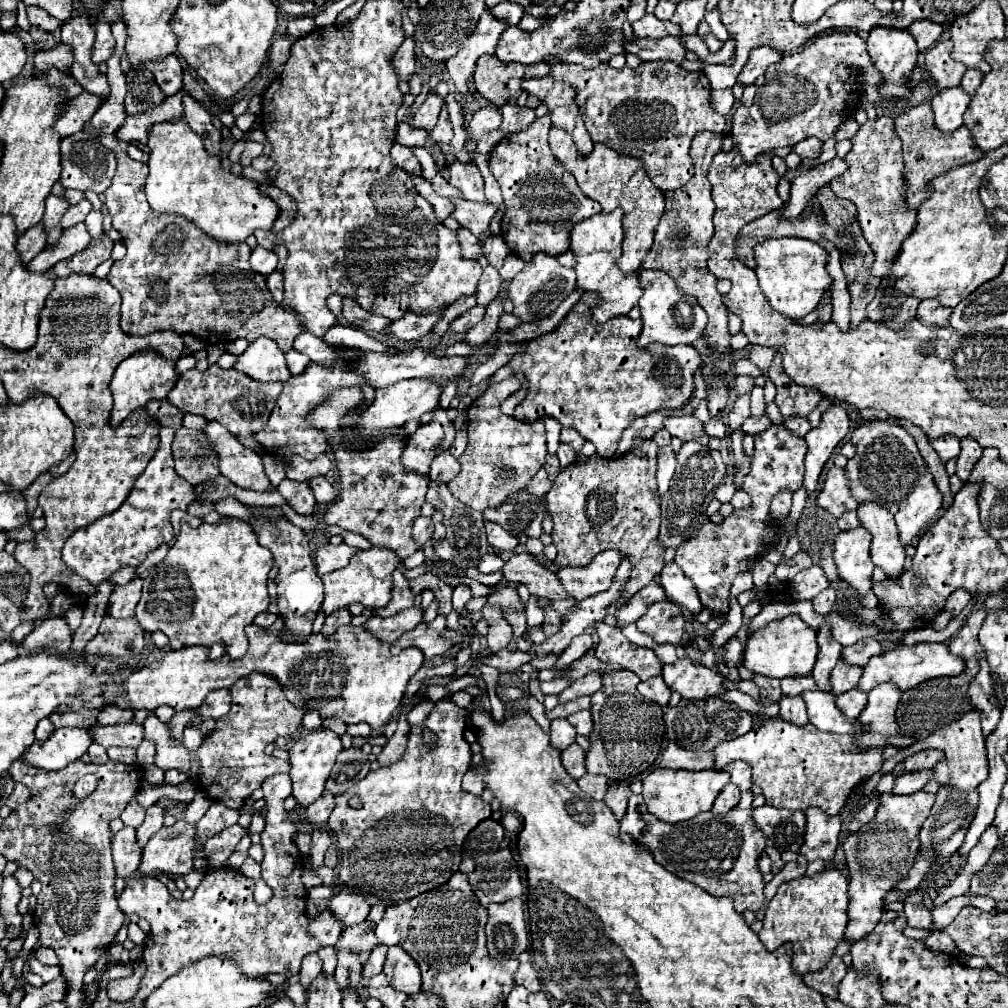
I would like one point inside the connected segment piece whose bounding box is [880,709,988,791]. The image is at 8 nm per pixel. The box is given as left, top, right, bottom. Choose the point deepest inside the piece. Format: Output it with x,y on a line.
964,765

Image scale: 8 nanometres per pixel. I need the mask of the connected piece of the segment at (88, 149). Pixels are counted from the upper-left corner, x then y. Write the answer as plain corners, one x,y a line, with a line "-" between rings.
76,133
62,139
62,175
60,185
64,189
78,189
78,191
96,191
104,193
112,185
112,177
116,171
116,155
114,151
106,149
96,135
92,133

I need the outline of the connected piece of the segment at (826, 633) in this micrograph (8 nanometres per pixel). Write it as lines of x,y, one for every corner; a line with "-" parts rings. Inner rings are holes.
822,625
818,629
818,645
820,645
820,651
818,651
818,659
816,659
816,665
812,669
812,675
814,675
814,681
816,681
820,691
830,691
828,675
830,675
832,667
838,663
842,645
832,639
828,625

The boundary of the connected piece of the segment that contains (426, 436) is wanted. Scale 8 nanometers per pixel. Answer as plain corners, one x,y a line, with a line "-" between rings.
438,407
434,411
434,419
416,429
414,435
410,435
402,455
406,467
426,475
430,471
430,463
434,461
434,457
452,447
454,433
454,425
448,419
446,411

